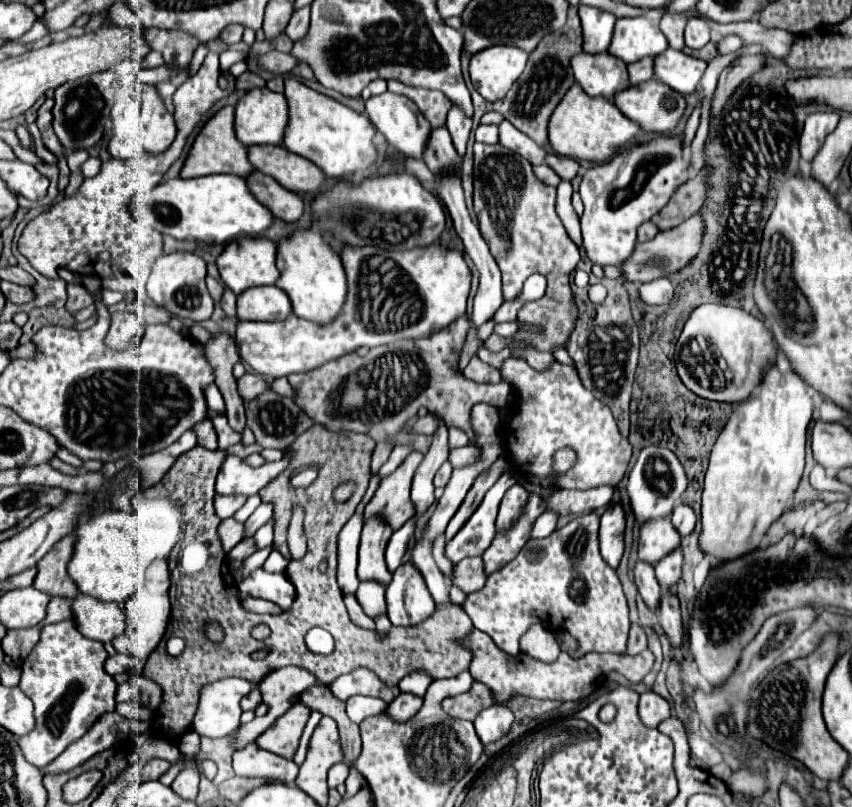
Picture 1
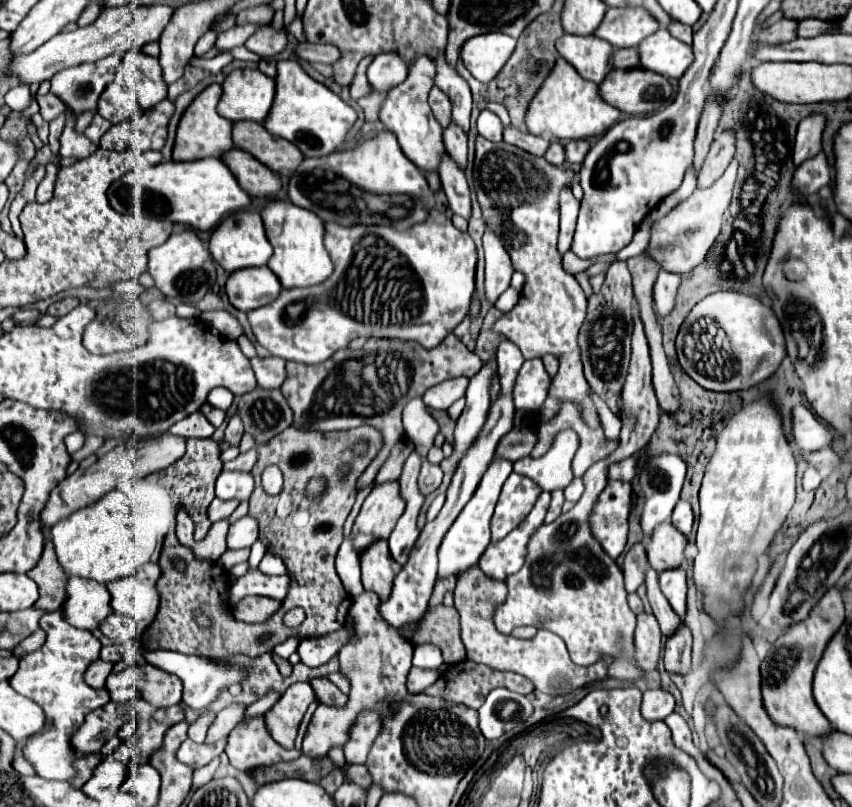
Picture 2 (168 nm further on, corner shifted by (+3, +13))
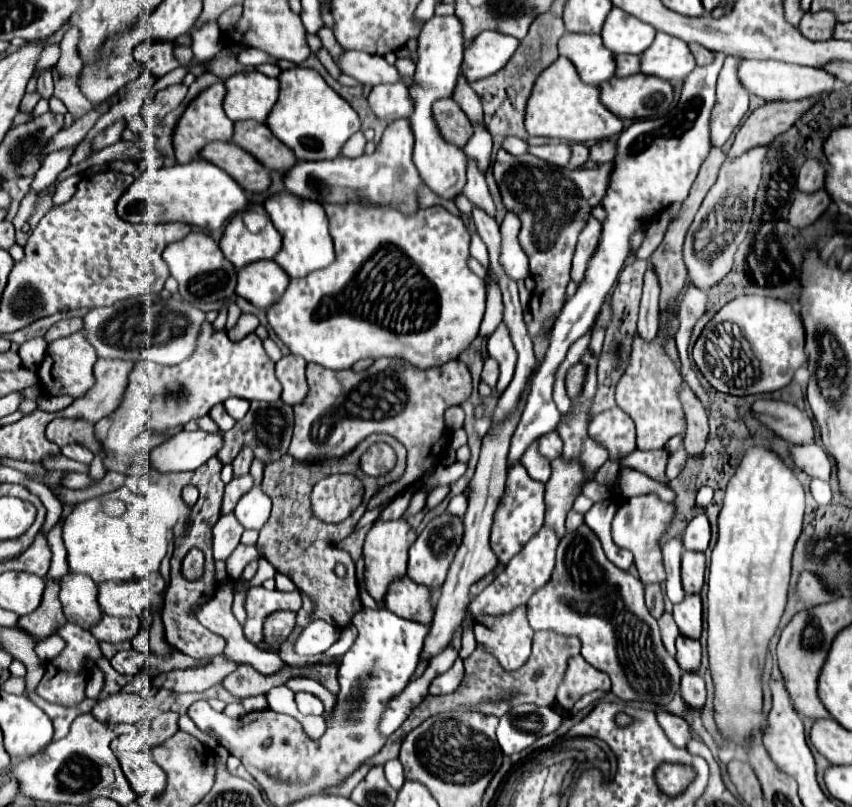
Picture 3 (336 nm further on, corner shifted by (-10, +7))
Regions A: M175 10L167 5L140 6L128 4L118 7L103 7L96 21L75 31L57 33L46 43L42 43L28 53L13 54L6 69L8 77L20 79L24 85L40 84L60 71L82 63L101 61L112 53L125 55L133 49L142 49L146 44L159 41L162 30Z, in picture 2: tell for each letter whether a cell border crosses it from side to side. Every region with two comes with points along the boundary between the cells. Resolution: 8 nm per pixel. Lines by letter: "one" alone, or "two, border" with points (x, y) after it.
A: one

